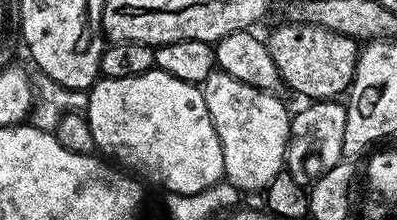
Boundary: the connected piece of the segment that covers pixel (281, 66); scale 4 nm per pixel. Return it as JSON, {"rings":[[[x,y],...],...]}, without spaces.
{"rings":[[[285,22],[265,37],[268,54],[279,71],[281,83],[292,91],[307,96],[307,101],[333,101],[341,97],[354,81],[360,51],[359,41],[352,36],[328,30],[324,26]]]}

